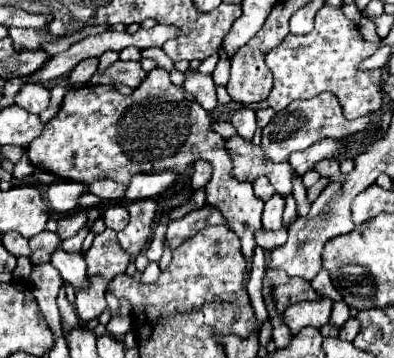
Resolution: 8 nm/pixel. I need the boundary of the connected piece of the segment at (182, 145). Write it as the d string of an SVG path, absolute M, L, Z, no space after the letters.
M153 69L131 95L121 95L117 89L105 85L69 89L59 113L45 125L45 133L29 145L29 159L35 167L71 181L93 183L97 179L113 179L123 185L137 173L181 173L197 159L209 161L213 165L213 177L205 186L206 203L219 209L227 227L237 233L241 253L249 261L247 283L257 247L253 233L261 229L263 201L255 199L251 183L239 183L231 177L225 139L209 127L209 113L199 103L187 101L183 89L169 81L167 71Z

